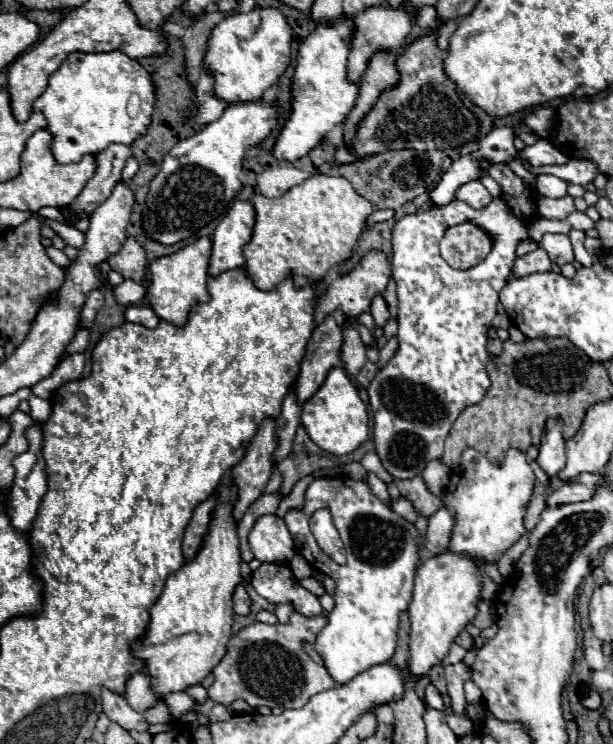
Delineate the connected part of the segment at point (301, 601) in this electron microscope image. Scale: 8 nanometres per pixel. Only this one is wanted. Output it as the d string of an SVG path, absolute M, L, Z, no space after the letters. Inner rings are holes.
M262 563L252 573L252 587L270 603L292 603L294 611L314 617L322 613L318 597L298 585L292 569L288 565Z

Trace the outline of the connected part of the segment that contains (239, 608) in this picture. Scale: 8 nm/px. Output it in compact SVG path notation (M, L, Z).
M238 585L234 591L234 611L238 615L246 615L250 611L250 597L242 585Z

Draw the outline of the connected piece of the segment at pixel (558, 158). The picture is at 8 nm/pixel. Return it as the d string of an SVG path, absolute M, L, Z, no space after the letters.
M540 139L538 143L522 149L520 155L532 167L540 167L540 165L564 165L568 161L568 157L560 149L556 149L548 139Z

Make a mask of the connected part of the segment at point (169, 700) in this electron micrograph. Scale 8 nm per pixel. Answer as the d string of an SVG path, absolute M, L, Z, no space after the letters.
M172 693L172 695L168 695L164 701L166 701L166 705L170 707L170 713L172 713L174 717L180 717L182 713L186 713L186 711L192 707L192 699L190 699L188 695L184 695L184 693Z

